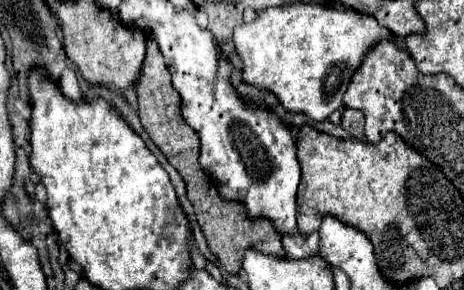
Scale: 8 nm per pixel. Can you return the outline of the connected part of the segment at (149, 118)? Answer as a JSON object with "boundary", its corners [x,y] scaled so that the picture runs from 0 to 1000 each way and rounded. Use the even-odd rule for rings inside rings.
{"boundary":[[[328,128],[315,134],[315,203],[310,231],[302,245],[302,272],[293,279],[293,334],[297,334],[297,397],[306,417],[306,438],[323,466],[323,479],[345,507],[353,541],[388,590],[388,603],[401,624],[405,686],[418,707],[427,769],[440,797],[440,817],[448,831],[453,866],[466,879],[466,893],[478,907],[478,921],[491,941],[513,941],[517,928],[517,886],[534,852],[552,852],[565,872],[612,886],[608,831],[599,797],[591,790],[591,769],[569,748],[534,748],[530,714],[517,693],[491,693],[470,672],[470,652],[461,645],[448,597],[431,576],[431,472],[405,438],[405,424],[392,403],[388,383],[388,328],[371,300],[366,245],[353,224],[353,197],[345,190],[345,169]]]}

